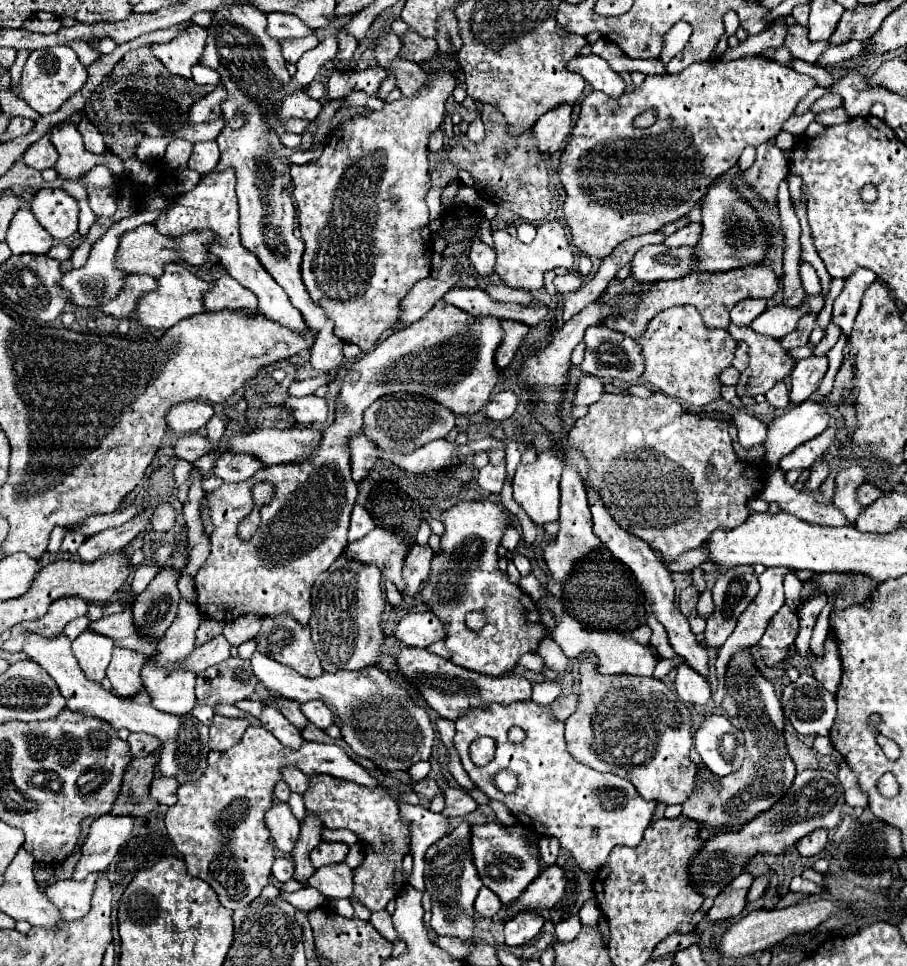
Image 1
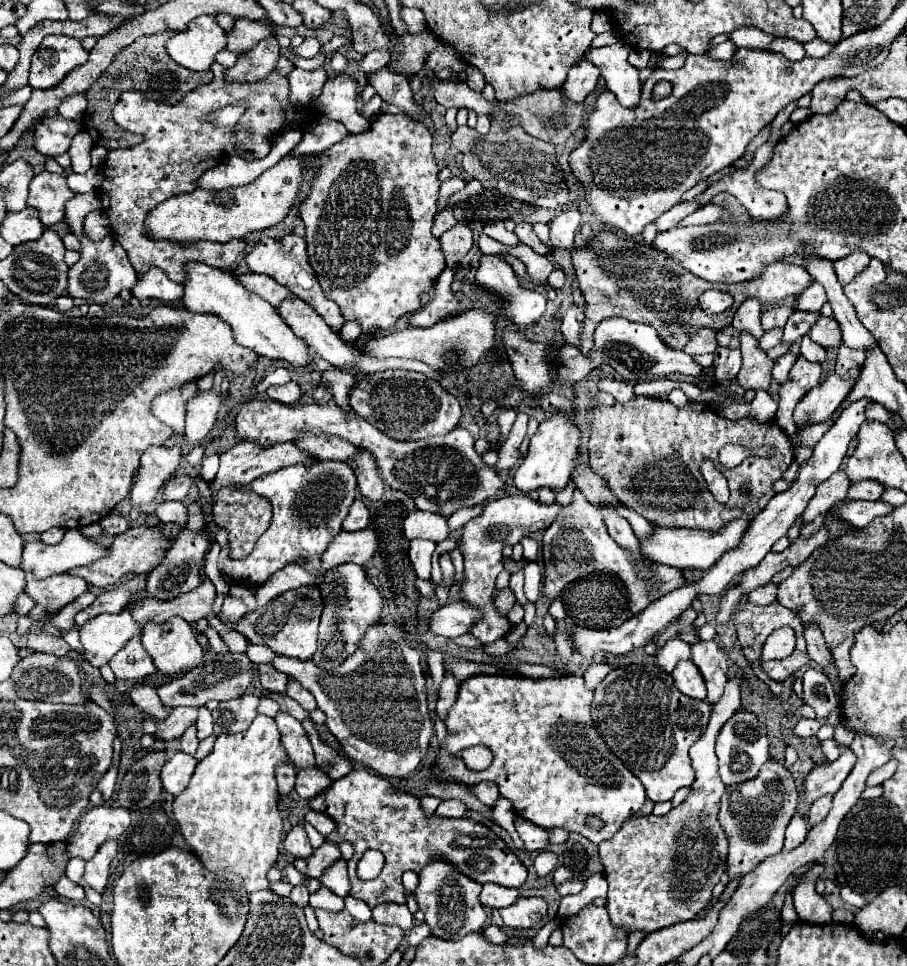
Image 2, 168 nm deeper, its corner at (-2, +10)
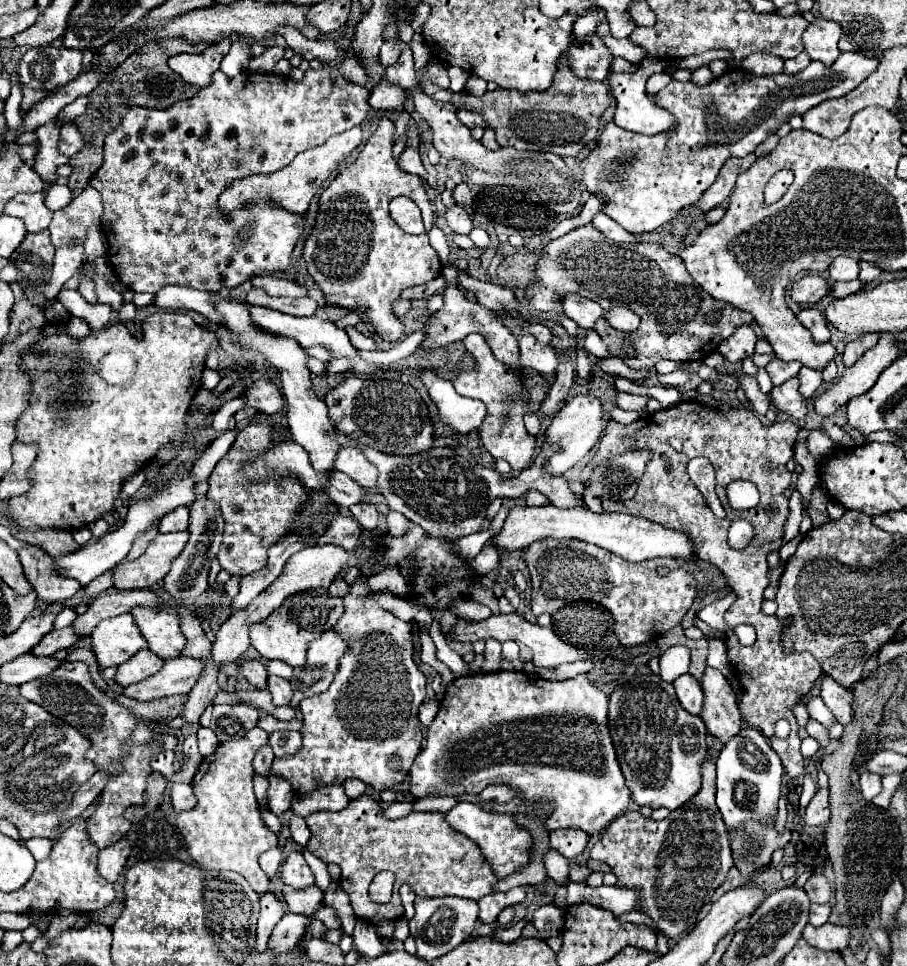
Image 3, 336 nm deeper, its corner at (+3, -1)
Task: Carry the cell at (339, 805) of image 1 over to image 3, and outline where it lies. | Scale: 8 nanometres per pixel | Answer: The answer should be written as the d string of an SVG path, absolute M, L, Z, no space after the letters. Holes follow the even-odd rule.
M363 794L339 812L317 812L307 816L305 822L311 830L311 840L307 844L309 852L327 864L335 862L341 866L343 876L339 884L349 894L355 916L369 920L371 924L403 916L403 904L397 894L403 882L423 898L461 896L469 900L493 894L499 882L497 876L493 876L493 868L485 864L477 842L453 830L439 812L411 812L405 818L389 820L383 816L379 802ZM383 870L395 874L393 898L389 904L375 904L369 898L369 884Z

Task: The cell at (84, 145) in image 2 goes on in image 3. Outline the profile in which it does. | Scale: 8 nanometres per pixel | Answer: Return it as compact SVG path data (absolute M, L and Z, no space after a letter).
M87 184L87 186L83 188L83 192L81 192L67 208L63 208L63 210L59 210L59 212L53 214L53 222L51 222L51 226L49 226L51 242L53 242L53 246L55 246L53 278L51 278L47 284L43 284L43 286L37 288L37 290L43 292L45 296L49 296L49 300L53 300L53 298L59 294L61 286L63 286L63 284L75 274L75 270L83 264L85 230L87 230L87 226L91 226L91 224L99 224L101 212L103 212L101 208L103 208L103 206L101 206L101 196L99 196L99 192L97 192L91 184Z

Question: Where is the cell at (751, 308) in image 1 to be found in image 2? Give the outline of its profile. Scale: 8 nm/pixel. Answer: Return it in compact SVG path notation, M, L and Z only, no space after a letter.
M750 299L750 301L744 301L736 315L734 315L734 321L732 321L732 327L738 331L738 333L748 333L756 339L760 339L764 335L764 329L760 325L760 313L762 313L762 305L758 305L758 301Z

